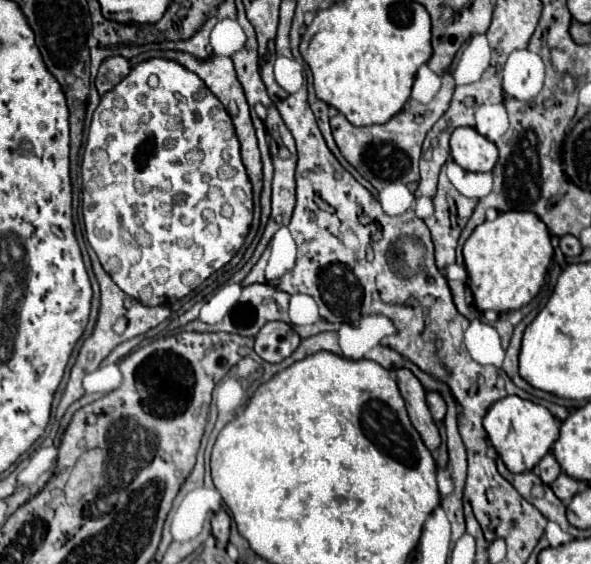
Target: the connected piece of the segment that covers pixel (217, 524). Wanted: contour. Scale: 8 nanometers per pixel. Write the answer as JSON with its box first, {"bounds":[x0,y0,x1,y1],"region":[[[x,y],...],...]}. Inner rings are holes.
{"bounds":[211,510,231,548],"region":[[[219,510],[213,520],[211,520],[211,528],[213,528],[213,536],[217,540],[217,544],[223,548],[227,546],[227,540],[229,540],[229,524],[231,524],[231,518],[225,510]]]}

